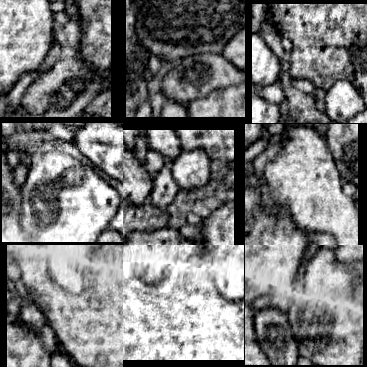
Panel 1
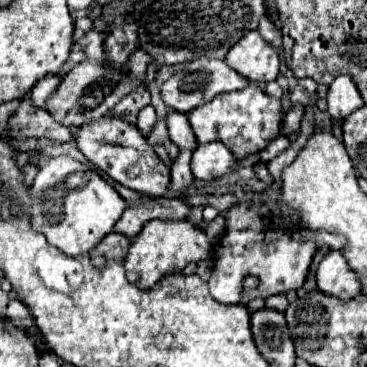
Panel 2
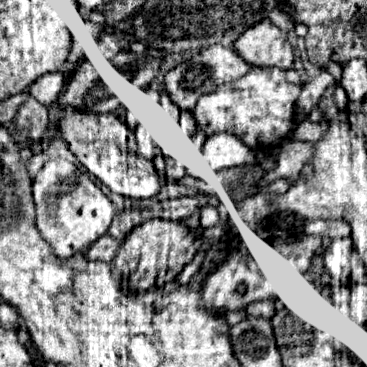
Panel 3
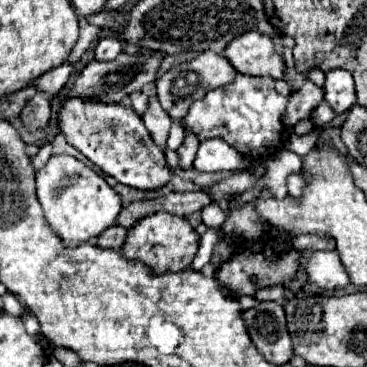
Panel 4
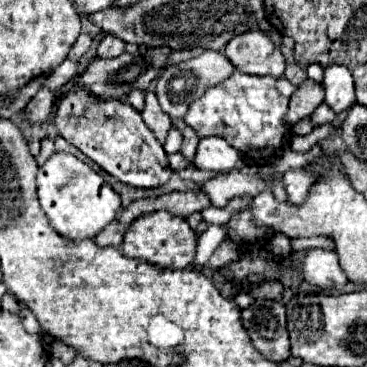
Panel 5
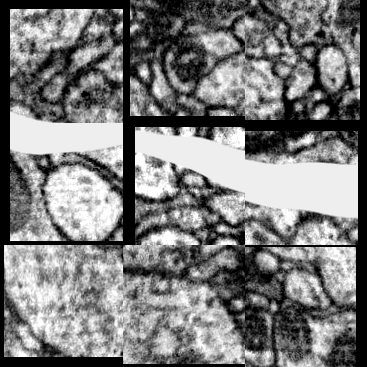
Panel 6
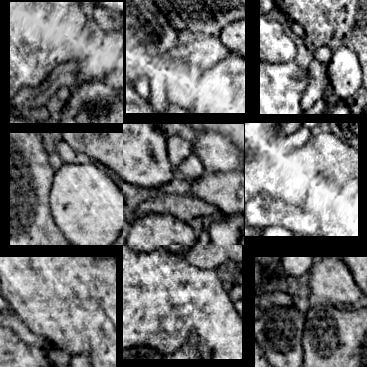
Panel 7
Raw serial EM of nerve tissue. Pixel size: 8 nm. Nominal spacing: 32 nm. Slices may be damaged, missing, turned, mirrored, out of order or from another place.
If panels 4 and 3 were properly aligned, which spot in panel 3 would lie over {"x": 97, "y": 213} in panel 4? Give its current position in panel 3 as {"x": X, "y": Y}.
{"x": 90, "y": 219}

